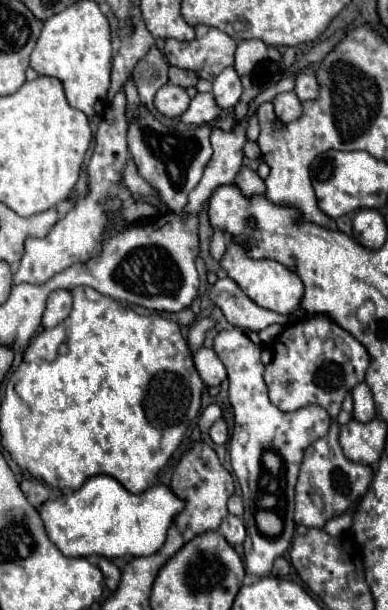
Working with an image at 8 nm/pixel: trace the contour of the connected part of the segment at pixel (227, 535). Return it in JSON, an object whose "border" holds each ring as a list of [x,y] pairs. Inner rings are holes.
{"border":[[[226,515],[218,527],[218,533],[230,543],[230,545],[242,545],[246,539],[244,523],[236,515]]]}

